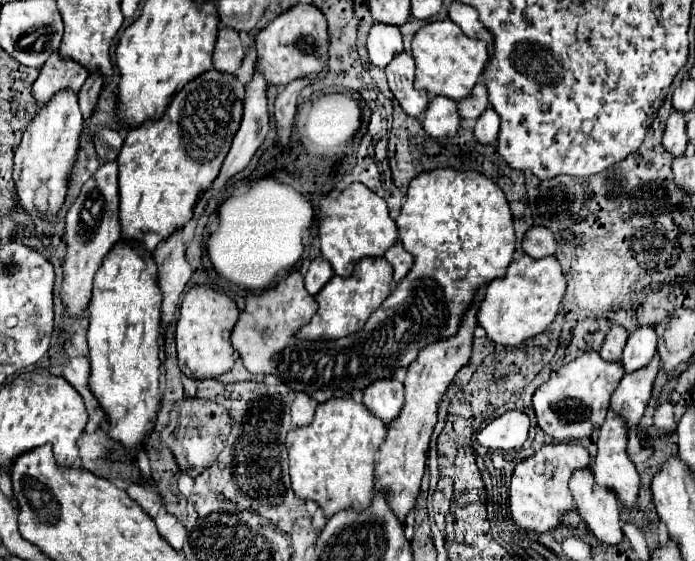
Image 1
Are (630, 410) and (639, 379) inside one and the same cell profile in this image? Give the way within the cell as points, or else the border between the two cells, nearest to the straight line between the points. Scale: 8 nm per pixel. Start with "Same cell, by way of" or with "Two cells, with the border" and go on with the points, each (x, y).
Same cell, by way of (630, 395)

